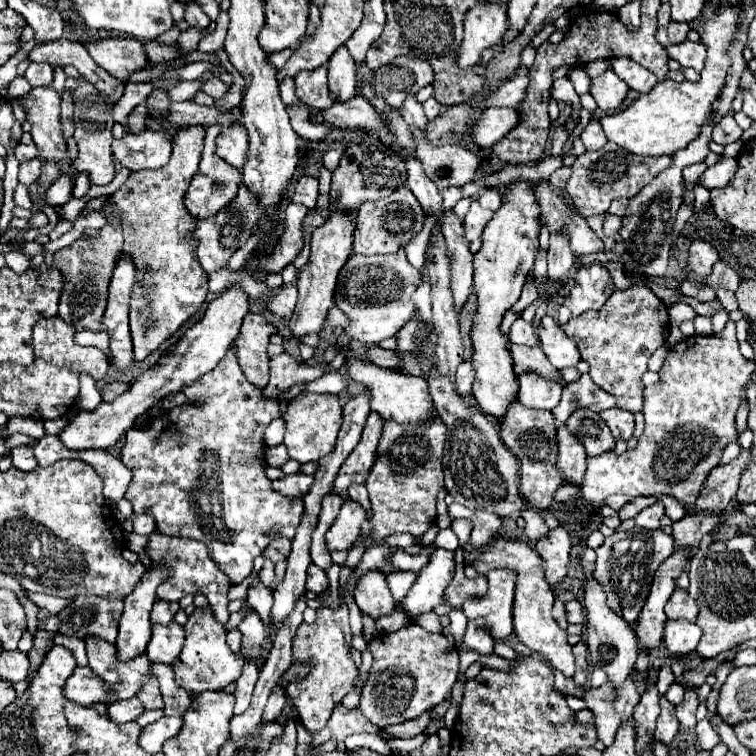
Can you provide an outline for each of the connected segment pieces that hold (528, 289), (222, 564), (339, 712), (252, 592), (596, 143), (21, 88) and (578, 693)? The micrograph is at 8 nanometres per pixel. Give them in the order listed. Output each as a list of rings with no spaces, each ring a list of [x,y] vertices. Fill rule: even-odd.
[[[526,283],[526,285],[524,285],[524,291],[522,291],[522,297],[520,297],[520,301],[512,307],[512,311],[514,311],[516,315],[520,315],[520,313],[522,313],[528,305],[532,305],[536,299],[538,299],[536,287],[534,287],[532,283]]]
[[[234,347],[228,351],[228,357],[224,357],[224,361],[220,361],[220,365],[216,365],[216,369],[212,369],[212,373],[206,373],[204,377],[200,377],[200,381],[194,381],[192,385],[188,385],[188,389],[184,389],[184,395],[188,395],[190,399],[202,399],[204,405],[198,405],[198,407],[190,407],[190,405],[182,405],[182,407],[174,407],[170,411],[166,411],[164,415],[152,419],[148,423],[148,427],[144,429],[136,429],[132,427],[126,437],[124,437],[124,447],[122,447],[122,463],[132,471],[132,481],[128,485],[128,491],[126,491],[126,499],[134,505],[134,513],[146,513],[146,515],[152,515],[156,519],[156,529],[158,533],[162,535],[170,535],[170,537],[186,537],[186,539],[196,539],[196,541],[202,541],[206,543],[208,547],[208,555],[212,561],[216,561],[218,569],[222,573],[228,573],[228,579],[230,579],[230,585],[240,585],[250,573],[252,573],[252,563],[254,559],[264,551],[264,547],[268,547],[270,541],[278,539],[278,537],[286,537],[286,539],[292,539],[294,533],[296,533],[296,525],[300,525],[300,517],[302,517],[302,511],[304,511],[304,503],[302,499],[296,499],[296,497],[284,497],[280,493],[276,493],[272,489],[272,481],[264,475],[264,469],[266,469],[266,461],[264,461],[264,449],[266,449],[266,443],[264,443],[264,429],[268,427],[268,423],[276,417],[280,417],[280,401],[278,399],[266,399],[262,395],[262,389],[256,389],[256,385],[248,383],[248,379],[244,377],[238,361],[236,361],[236,355],[234,355]]]
[[[338,705],[328,721],[328,725],[324,729],[320,729],[320,733],[312,733],[312,739],[316,745],[328,741],[328,739],[336,739],[336,741],[344,741],[348,735],[352,733],[378,733],[380,729],[376,729],[376,725],[372,725],[362,713],[358,713],[356,709],[348,711],[344,705]]]
[[[260,583],[260,585],[252,587],[252,589],[248,589],[246,599],[252,605],[252,609],[260,615],[264,625],[272,627],[272,591]]]
[[[590,119],[590,123],[586,125],[586,129],[582,131],[582,143],[586,145],[588,151],[592,149],[600,149],[606,145],[606,135],[604,135],[604,129],[600,125],[598,119]]]
[[[16,77],[10,83],[10,97],[20,99],[20,97],[24,97],[24,93],[30,93],[30,89],[32,89],[32,85],[24,77]]]
[[[556,671],[554,677],[556,677],[556,689],[560,689],[560,693],[586,701],[588,709],[594,713],[598,739],[604,743],[604,747],[610,747],[614,743],[618,727],[632,719],[634,707],[640,701],[640,693],[634,685],[634,677],[630,675],[628,681],[620,687],[620,697],[616,697],[616,701],[612,701],[612,685],[608,683],[598,689],[584,689],[584,687],[576,687],[574,681],[566,679],[560,671]]]

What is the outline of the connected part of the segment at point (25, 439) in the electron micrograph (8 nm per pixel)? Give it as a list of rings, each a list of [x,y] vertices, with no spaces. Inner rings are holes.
[[[16,433],[16,434],[11,435],[5,441],[5,445],[9,450],[11,450],[17,446],[31,445],[35,442],[37,442],[37,439],[35,439],[35,438],[32,438],[30,436],[27,436],[27,435]]]

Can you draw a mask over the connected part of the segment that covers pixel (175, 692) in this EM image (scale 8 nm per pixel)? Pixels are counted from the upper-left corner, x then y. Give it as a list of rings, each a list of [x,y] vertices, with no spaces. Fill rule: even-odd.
[[[152,663],[152,673],[158,677],[158,683],[160,683],[160,691],[164,697],[164,715],[180,715],[182,717],[188,711],[188,705],[192,701],[190,693],[176,685],[170,665]]]

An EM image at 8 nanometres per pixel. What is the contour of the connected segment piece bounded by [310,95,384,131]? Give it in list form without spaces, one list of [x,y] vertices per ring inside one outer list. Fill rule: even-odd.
[[[356,95],[344,103],[340,101],[336,105],[332,105],[330,109],[316,111],[310,117],[310,121],[318,123],[318,125],[340,127],[340,129],[362,127],[362,129],[378,131],[384,127],[380,117],[376,117],[376,111],[372,109],[372,105],[368,105],[368,101],[364,101],[364,97],[360,97],[360,95]]]

